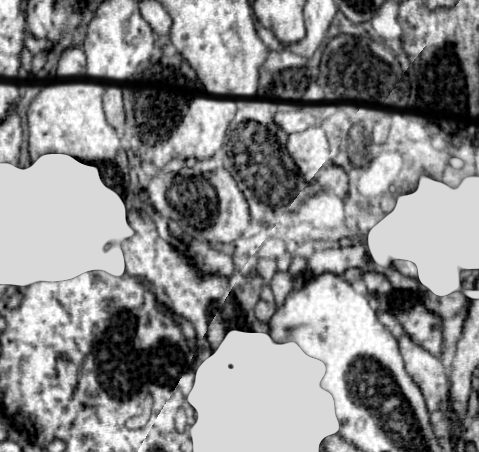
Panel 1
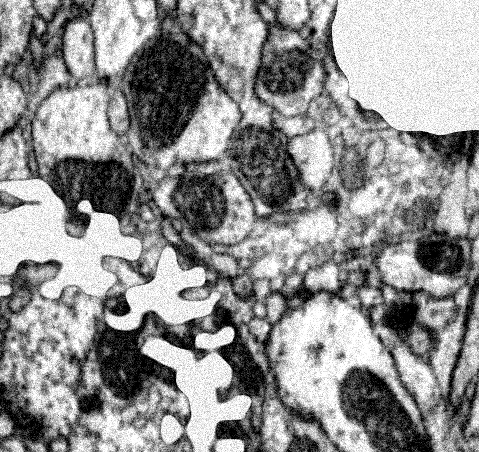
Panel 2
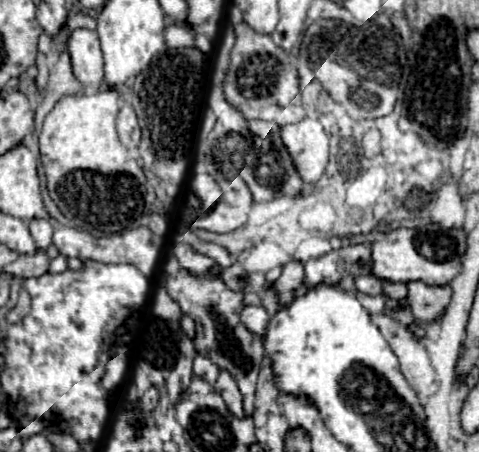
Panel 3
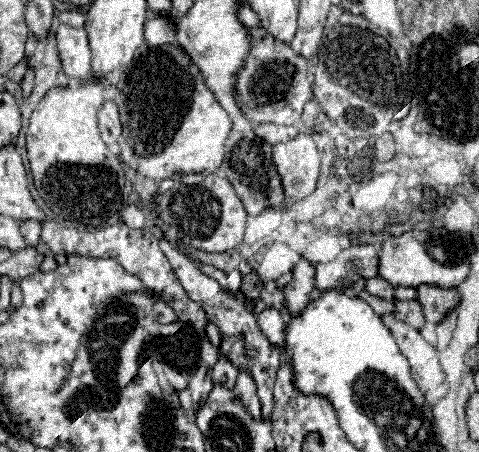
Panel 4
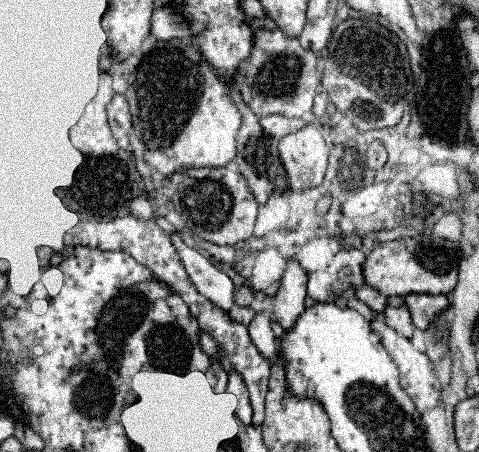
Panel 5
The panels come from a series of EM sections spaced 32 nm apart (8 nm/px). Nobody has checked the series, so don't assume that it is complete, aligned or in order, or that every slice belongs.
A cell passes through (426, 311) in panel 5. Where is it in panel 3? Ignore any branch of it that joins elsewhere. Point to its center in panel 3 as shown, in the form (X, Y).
(427, 304)

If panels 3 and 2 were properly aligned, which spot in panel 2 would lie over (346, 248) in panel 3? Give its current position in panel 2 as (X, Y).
(347, 258)

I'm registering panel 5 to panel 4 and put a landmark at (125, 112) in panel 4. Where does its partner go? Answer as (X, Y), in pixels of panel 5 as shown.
(134, 104)

